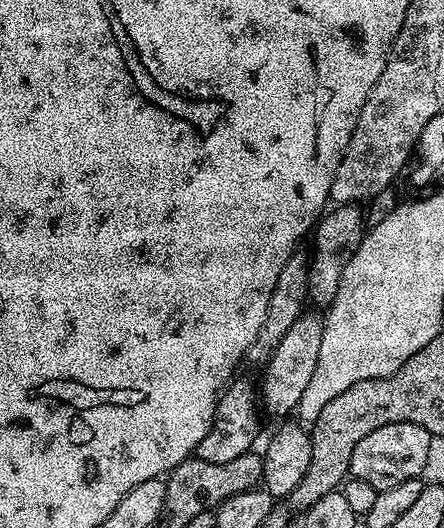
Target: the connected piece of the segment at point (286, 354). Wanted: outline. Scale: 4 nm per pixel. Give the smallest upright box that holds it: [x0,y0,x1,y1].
[258,313,324,421]

